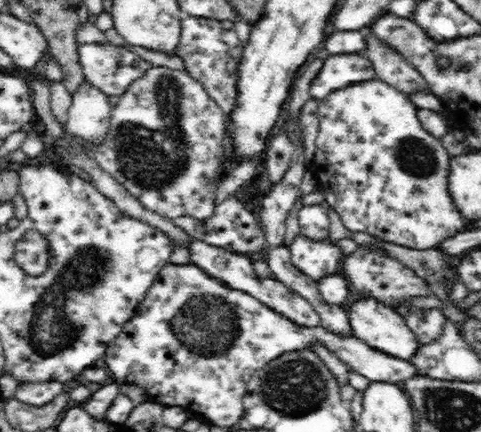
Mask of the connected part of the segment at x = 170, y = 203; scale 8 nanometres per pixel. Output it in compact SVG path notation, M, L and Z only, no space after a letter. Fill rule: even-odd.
M153 66L124 95L119 97L118 103L112 107L110 115L109 132L107 132L107 136L105 136L105 140L101 144L83 139L85 145L90 148L88 154L91 154L92 158L95 158L95 161L101 166L101 169L111 175L113 180L122 184L128 190L128 193L139 200L147 211L158 213L170 219L180 216L191 216L197 220L201 220L211 218L215 214L215 190L220 181L220 176L224 175L223 163L226 160L223 139L224 130L226 129L226 118L221 107L209 96L200 81L197 81L195 77L191 77L186 70L176 70L165 66Z

